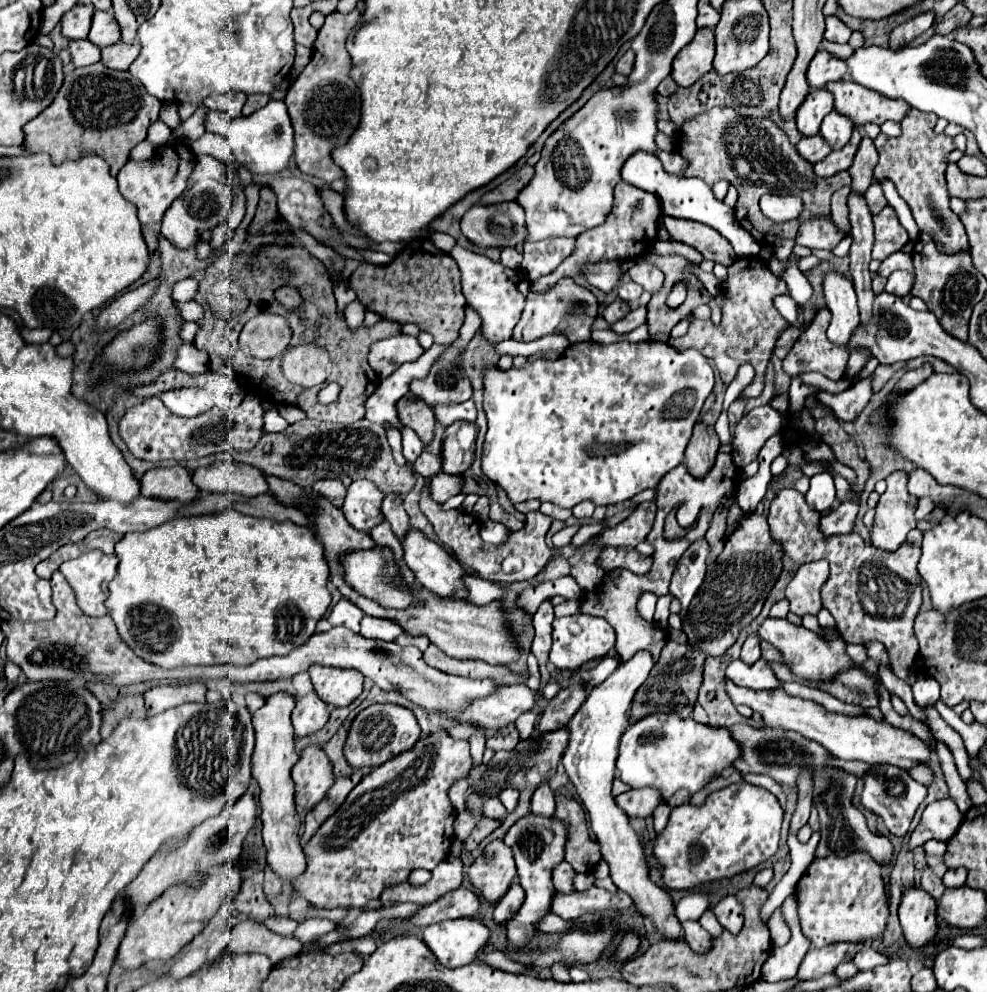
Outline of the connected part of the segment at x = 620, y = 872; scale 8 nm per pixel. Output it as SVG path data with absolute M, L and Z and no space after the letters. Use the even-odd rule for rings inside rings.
M635 654L635 658L631 658L631 662L619 664L619 668L601 686L591 690L589 698L583 702L583 706L579 708L579 712L573 716L573 720L567 726L569 744L563 752L561 762L565 766L565 772L571 780L571 784L577 790L581 804L585 806L585 812L589 814L591 830L601 846L601 858L609 866L609 876L611 876L613 884L619 890L627 892L633 898L637 910L643 916L651 918L653 924L665 936L677 938L681 932L681 924L675 922L675 918L671 918L673 902L669 900L667 890L655 886L649 880L641 842L639 842L635 830L631 828L627 814L615 804L615 798L611 796L619 738L621 738L623 730L629 726L627 718L629 718L629 708L631 708L633 696L639 690L639 686L647 680L651 668L653 668L653 662L651 662L649 654Z

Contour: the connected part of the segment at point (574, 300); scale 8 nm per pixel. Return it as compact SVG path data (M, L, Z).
M563 278L563 280L559 280L559 284L555 284L555 288L551 288L545 294L527 296L527 304L525 304L519 324L513 330L513 338L531 342L531 340L543 338L547 334L565 330L565 336L571 340L571 344L577 342L577 336L579 336L579 342L585 342L591 338L591 324L597 318L597 308L599 308L597 298L589 290L577 286L571 278Z

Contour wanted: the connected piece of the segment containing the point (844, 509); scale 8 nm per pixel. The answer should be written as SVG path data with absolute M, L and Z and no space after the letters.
M841 502L833 510L821 516L819 520L819 530L825 536L835 536L835 534L847 534L853 530L853 522L857 516L859 504L855 502Z

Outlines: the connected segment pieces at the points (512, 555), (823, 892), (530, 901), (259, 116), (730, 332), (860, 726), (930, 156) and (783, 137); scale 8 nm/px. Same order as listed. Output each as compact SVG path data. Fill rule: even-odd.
M429 482L425 490L421 492L421 512L427 516L427 520L435 528L435 536L439 542L443 542L447 548L455 552L455 558L461 566L473 568L481 578L491 580L491 582L517 582L517 580L531 580L537 576L537 572L547 564L547 560L553 556L551 550L545 544L545 534L548 532L548 521L552 518L544 515L539 510L527 514L525 528L519 532L513 532L505 544L493 546L485 544L479 536L479 527L481 522L472 514L465 514L459 510L441 510L441 504L433 502L429 496Z
M861 850L847 856L827 856L813 860L797 882L795 896L801 932L815 948L835 942L871 942L883 934L885 922L889 918L881 868L867 852Z
M529 812L527 816L519 818L507 830L503 842L505 842L505 846L509 846L513 850L519 884L525 890L525 896L527 896L521 910L515 914L513 922L507 924L509 948L521 948L537 932L535 922L541 920L545 914L549 914L547 906L551 904L551 894L555 894L555 888L553 888L553 882L551 882L551 870L563 860L565 842L567 842L567 828L565 828L563 822L557 822L553 818L543 818L543 816Z
M269 100L267 106L263 106L261 110L257 110L255 114L251 114L247 118L231 118L229 114L215 110L211 114L207 114L205 130L225 136L229 140L233 156L253 174L281 172L287 166L287 162L293 154L293 148L295 148L293 128L289 122L287 108L283 106L283 102L275 102L275 100Z
M751 256L751 258L737 258L729 266L727 280L721 282L721 292L727 296L727 302L723 304L721 322L717 326L713 326L711 320L701 320L701 318L691 316L687 334L681 338L669 340L669 344L675 350L695 348L695 350L703 352L709 360L713 360L725 386L729 386L733 382L739 366L749 362L755 370L755 378L747 388L741 390L739 396L741 398L755 398L763 390L765 370L767 370L767 364L771 360L771 354L775 350L779 336L791 326L773 306L773 298L779 294L789 294L789 290L783 280L775 278L769 272L767 262L761 256Z
M727 682L727 692L731 694L731 700L735 706L749 706L751 710L759 712L763 716L765 726L779 726L783 730L799 732L803 738L813 740L821 744L831 756L841 760L863 760L869 764L891 764L899 766L903 770L909 770L923 760L931 756L931 748L925 740L913 736L911 732L893 728L887 722L877 722L869 716L845 716L839 712L829 712L823 706L815 704L813 700L803 700L797 696L789 696L783 690L771 690L771 692L753 692L749 688L741 688Z
M911 108L901 122L903 126L901 138L889 138L885 134L879 134L873 140L879 152L879 162L873 170L873 178L877 182L891 180L899 196L911 208L919 230L933 238L939 252L957 254L969 250L969 242L967 234L963 232L963 224L959 222L959 216L953 214L949 208L949 192L945 184L945 170L949 164L947 154L955 150L955 144L953 138L945 134L935 134L933 132L935 124L937 124L935 114L925 114Z
M711 108L695 118L689 118L687 122L683 122L683 126L679 128L679 136L677 136L677 152L689 162L689 168L683 172L683 176L697 176L701 178L707 186L713 186L719 180L727 180L729 184L733 184L739 192L739 202L735 208L735 218L739 224L743 224L743 228L747 228L751 232L751 236L763 244L763 246L773 246L773 242L779 238L795 238L799 222L805 222L809 216L823 216L829 214L829 198L835 190L839 190L841 186L849 186L851 184L851 176L849 172L839 172L831 178L819 178L813 172L813 166L799 156L797 148L789 142L787 134L769 118L763 120L751 120L751 118L743 118L737 112L733 112L733 108ZM769 170L779 170L781 174L775 176ZM763 194L793 194L799 196L803 202L803 208L797 220L791 222L781 222L781 224L773 224L773 220L765 218L759 210L759 198Z

